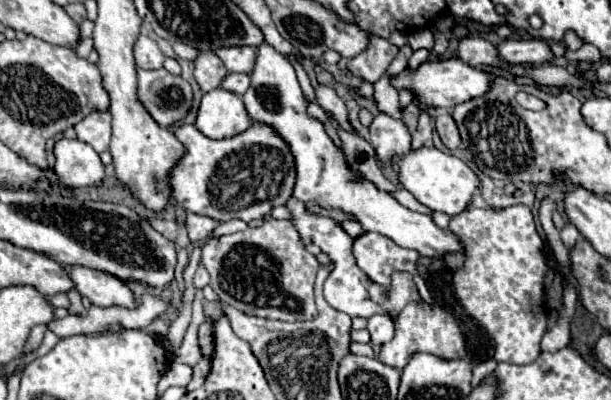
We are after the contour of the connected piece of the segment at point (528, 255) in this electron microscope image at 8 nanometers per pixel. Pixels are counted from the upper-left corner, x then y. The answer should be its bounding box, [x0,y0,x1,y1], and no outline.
[449,206,547,364]

